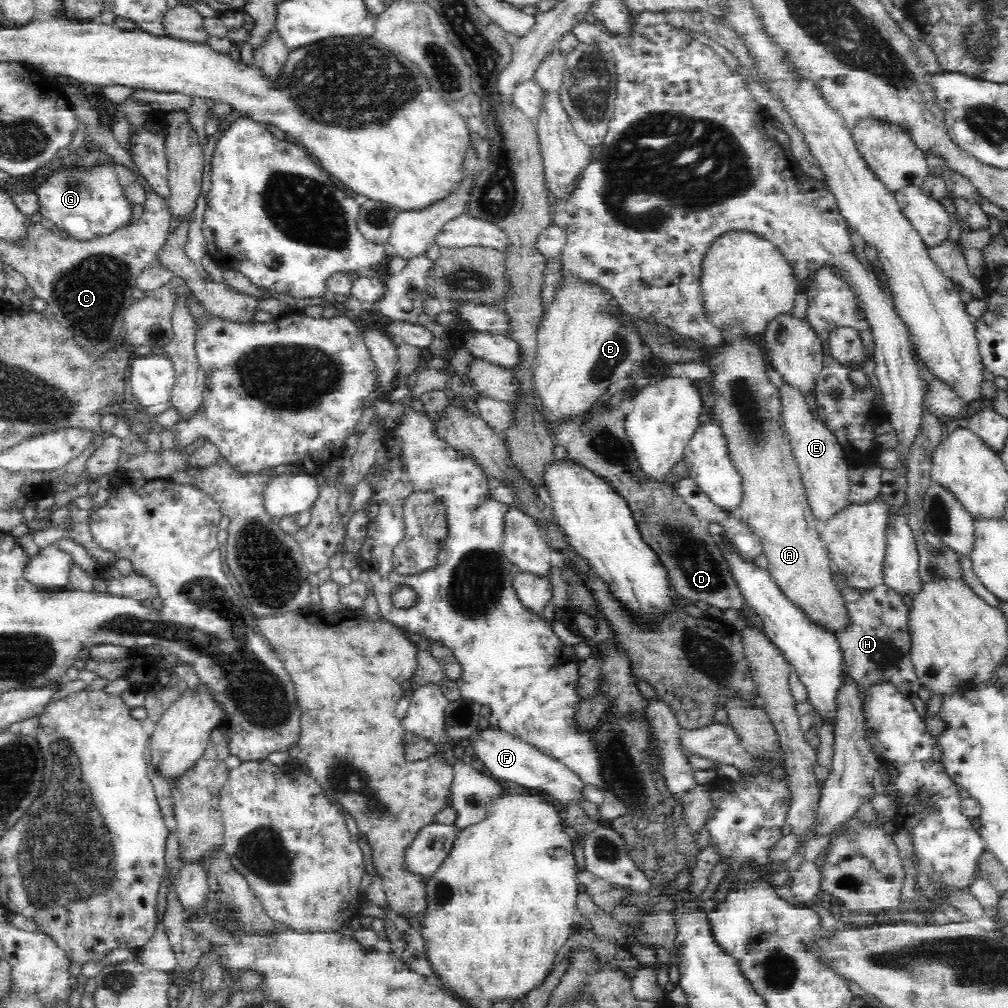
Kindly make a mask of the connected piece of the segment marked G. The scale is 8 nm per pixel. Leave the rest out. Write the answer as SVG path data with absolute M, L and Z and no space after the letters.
M100 163L90 168L72 164L69 168L56 168L32 191L38 198L43 223L57 232L68 232L74 240L90 242L132 225L133 205L124 195L114 164Z

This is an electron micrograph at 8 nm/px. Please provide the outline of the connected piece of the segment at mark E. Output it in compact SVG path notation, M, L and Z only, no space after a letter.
M786 382L780 387L779 392L784 428L789 435L792 453L801 473L807 501L815 520L822 525L849 503L847 494L851 485L848 479L850 466L837 437L812 414L810 406L806 403L805 394L798 387Z

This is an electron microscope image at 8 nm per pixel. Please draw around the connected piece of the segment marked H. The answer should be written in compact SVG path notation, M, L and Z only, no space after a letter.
M886 583L863 590L857 600L846 600L848 624L835 632L842 656L843 666L848 668L858 683L860 696L872 683L890 682L900 693L911 699L920 715L926 712L926 703L918 697L922 681L917 678L911 661L911 634L908 630L908 608L902 595Z

